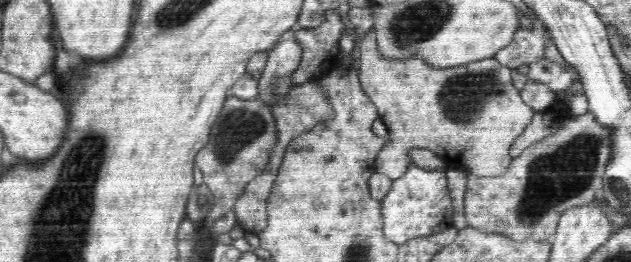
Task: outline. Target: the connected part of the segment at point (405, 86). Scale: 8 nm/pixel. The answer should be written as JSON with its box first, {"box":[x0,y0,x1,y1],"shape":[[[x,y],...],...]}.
{"box":[358,27,537,180],"shape":[[[373,27],[363,35],[360,42],[360,72],[358,79],[365,93],[377,106],[380,120],[387,126],[392,142],[383,147],[375,162],[377,173],[392,180],[405,173],[411,162],[408,152],[415,147],[429,149],[447,163],[469,167],[478,178],[501,177],[507,173],[512,158],[510,147],[523,133],[525,126],[537,113],[533,106],[527,105],[520,96],[519,89],[512,84],[511,68],[501,65],[496,57],[469,61],[463,65],[433,67],[427,63],[423,54],[405,57],[385,57],[377,44],[377,30]]]}

